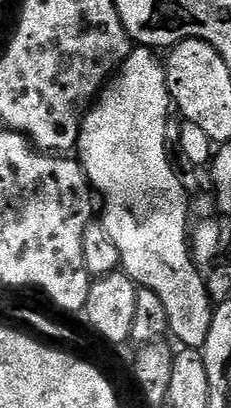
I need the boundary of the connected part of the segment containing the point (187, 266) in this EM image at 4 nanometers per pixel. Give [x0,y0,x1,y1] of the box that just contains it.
[76,46,215,349]

